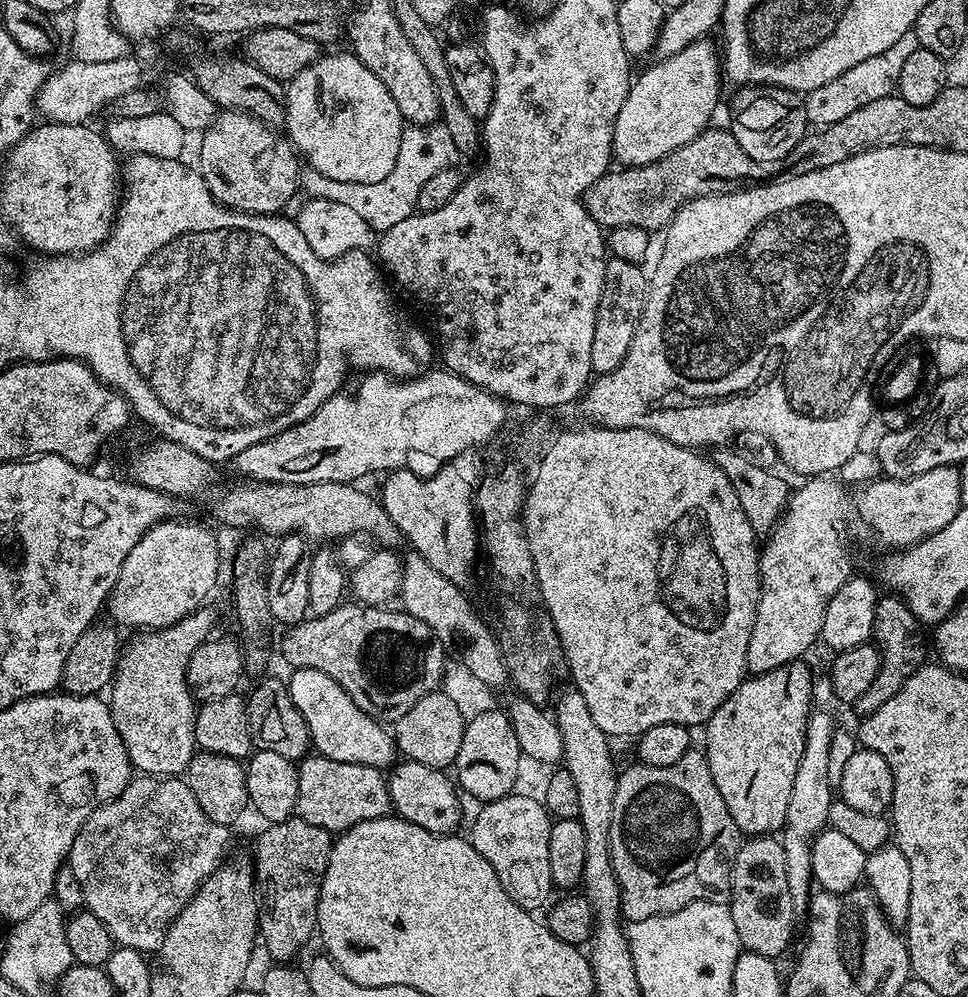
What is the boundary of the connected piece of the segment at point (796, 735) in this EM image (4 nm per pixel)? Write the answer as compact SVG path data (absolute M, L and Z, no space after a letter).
M803 659L791 660L769 672L749 675L740 683L738 690L722 702L722 706L714 710L706 725L706 755L710 774L714 774L714 786L718 786L718 794L722 794L733 822L739 826L741 833L749 837L779 833L786 823L790 790L794 790L794 773L798 770L798 762L802 762L808 716L814 707L814 672L804 663Z

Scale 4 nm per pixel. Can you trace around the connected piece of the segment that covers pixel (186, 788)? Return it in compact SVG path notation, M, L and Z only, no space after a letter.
M140 774L129 780L126 790L122 790L122 794L118 794L105 804L98 805L90 814L90 818L86 818L82 830L78 830L78 834L74 838L74 846L68 851L66 864L67 867L74 870L74 878L78 878L78 882L82 886L87 911L102 918L106 930L110 930L113 941L122 948L133 948L145 954L151 954L151 952L156 954L160 951L168 927L172 925L172 920L188 905L190 898L194 898L197 890L204 885L204 880L208 876L213 876L229 855L228 832L230 832L229 825L215 824L210 818L206 818L202 806L198 806L198 798L194 798L190 786L183 779Z

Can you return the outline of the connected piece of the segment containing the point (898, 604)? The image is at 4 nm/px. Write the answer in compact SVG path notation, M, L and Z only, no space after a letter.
M887 594L881 595L876 602L874 610L874 630L872 635L874 643L880 650L880 665L878 666L878 675L874 677L874 683L866 689L866 694L858 698L855 702L855 711L860 711L861 717L866 717L878 706L883 706L898 690L902 690L902 682L910 678L926 662L924 656L924 632L920 620L910 610L910 606L901 600L899 595Z

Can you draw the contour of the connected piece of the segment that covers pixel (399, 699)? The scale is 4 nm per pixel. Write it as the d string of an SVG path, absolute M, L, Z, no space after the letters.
M345 602L338 605L334 610L330 610L330 614L312 616L311 618L301 620L299 624L291 625L291 627L285 631L288 633L285 634L284 641L280 644L280 652L284 655L285 662L289 664L289 669L313 668L314 670L322 670L322 674L330 674L330 678L334 678L334 682L338 682L342 686L342 690L346 690L346 694L350 694L350 698L354 698L354 702L362 711L366 714L370 714L375 720L394 722L398 718L402 718L402 714L406 714L406 710L410 710L410 706L414 706L414 702L418 702L418 698L426 698L426 694L435 692L441 687L440 675L444 672L446 649L444 645L441 644L440 639L434 634L434 630L430 630L430 626L426 626L426 622L418 622L418 618L414 618L409 612L403 610L391 612L390 609L391 607L388 606Z

